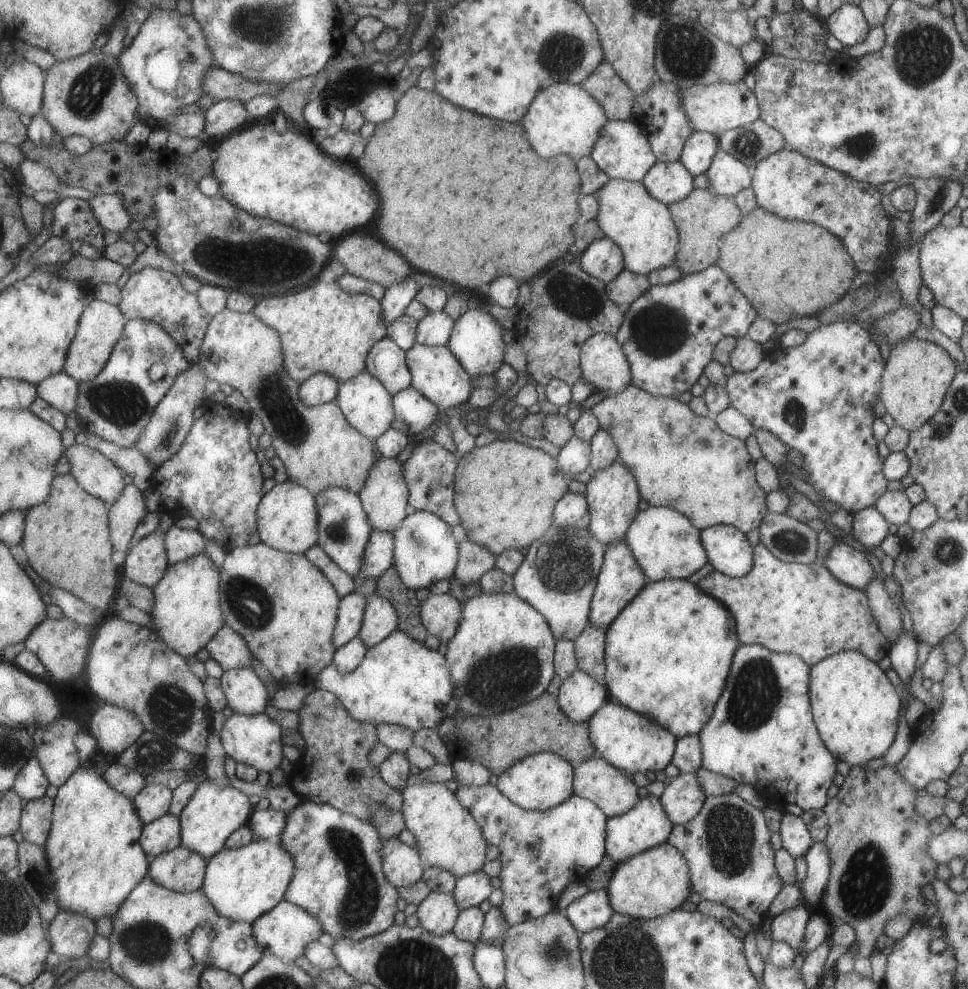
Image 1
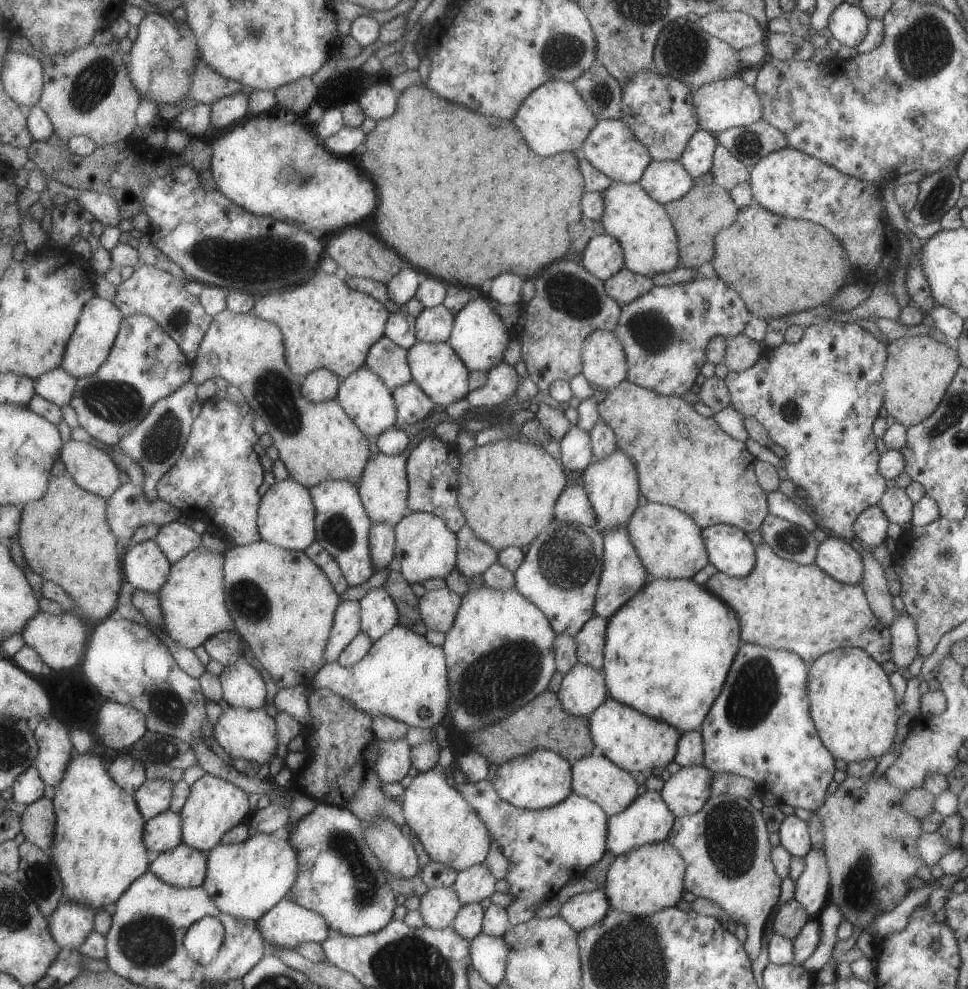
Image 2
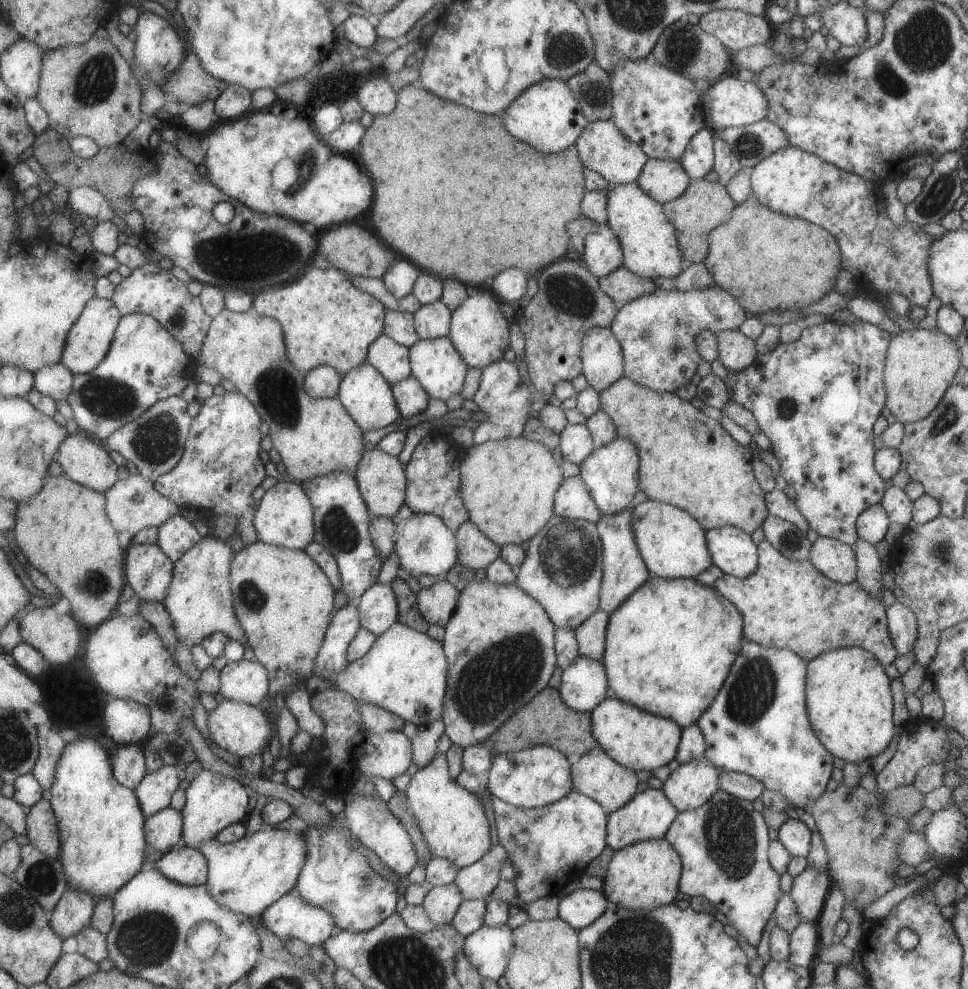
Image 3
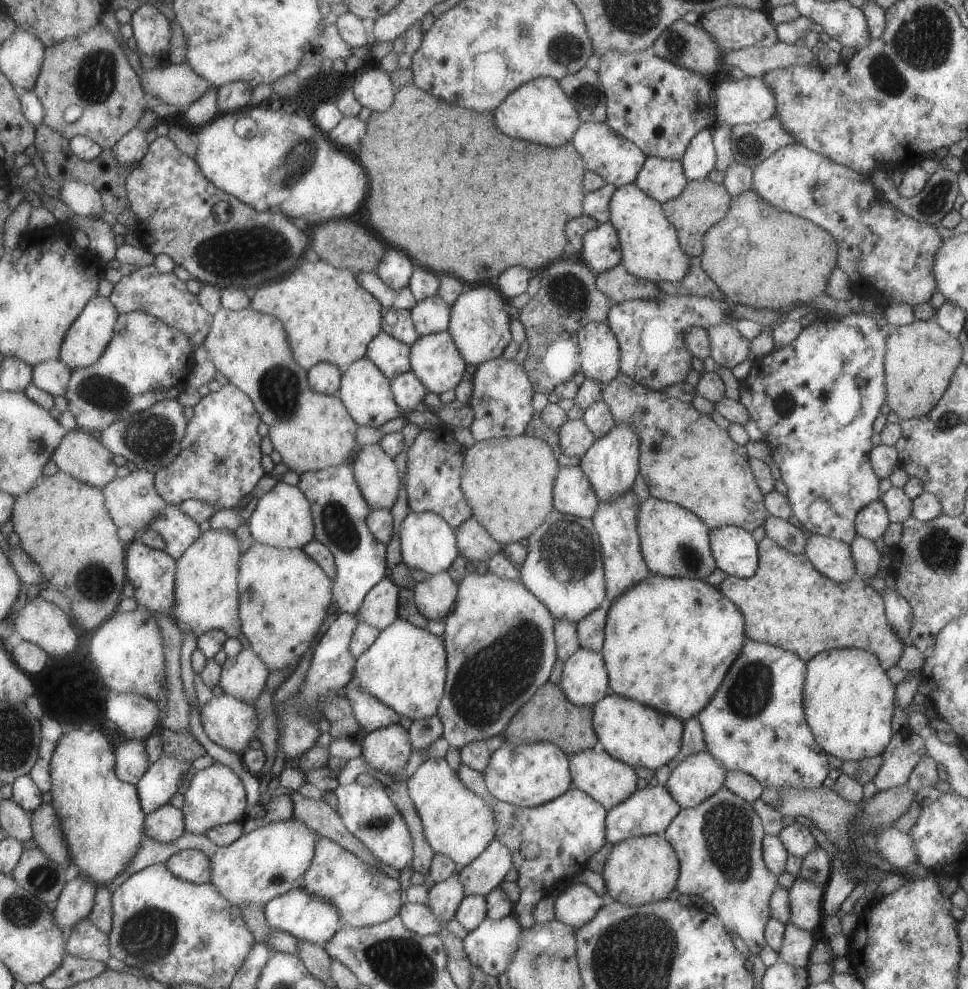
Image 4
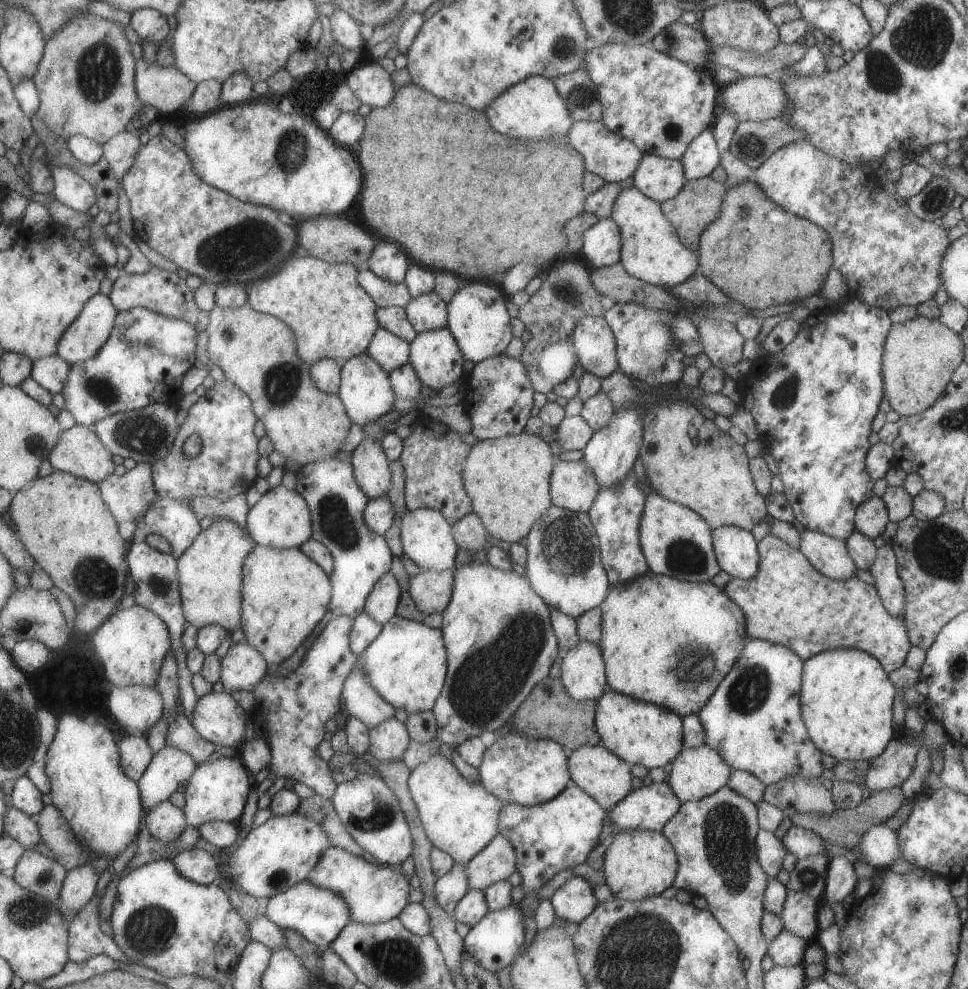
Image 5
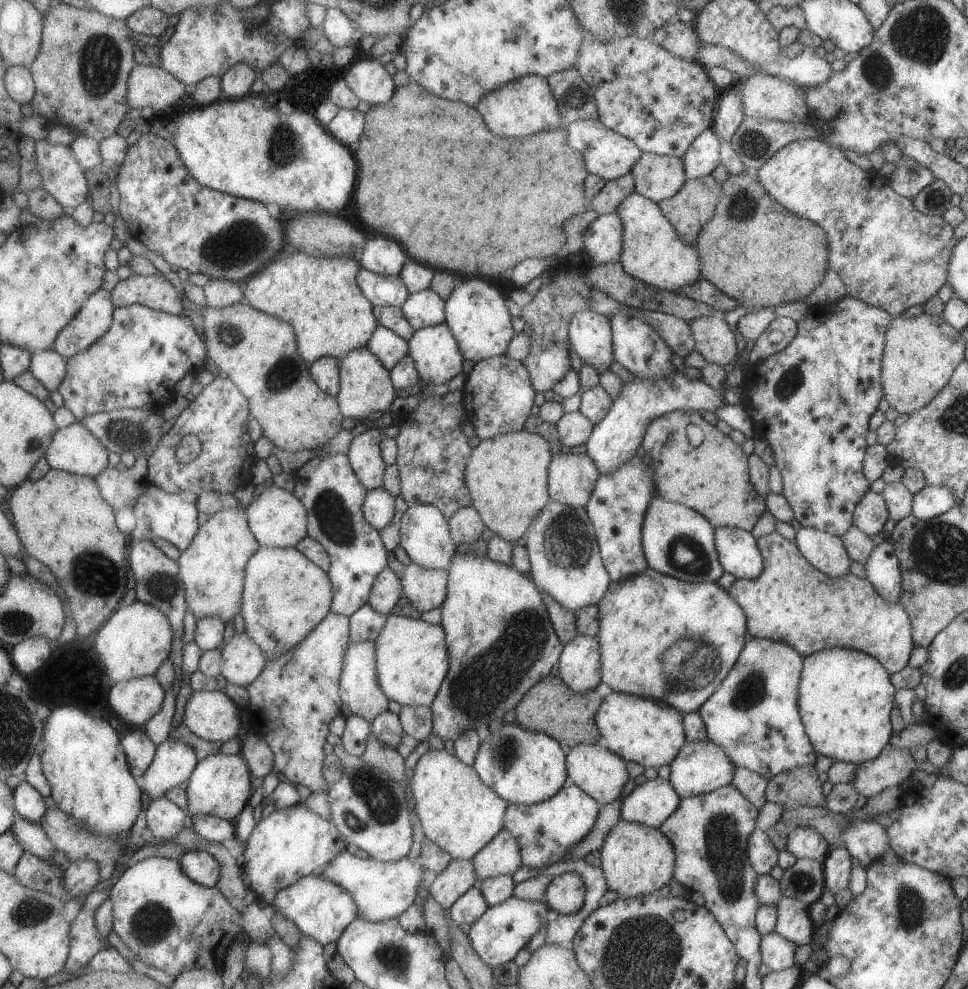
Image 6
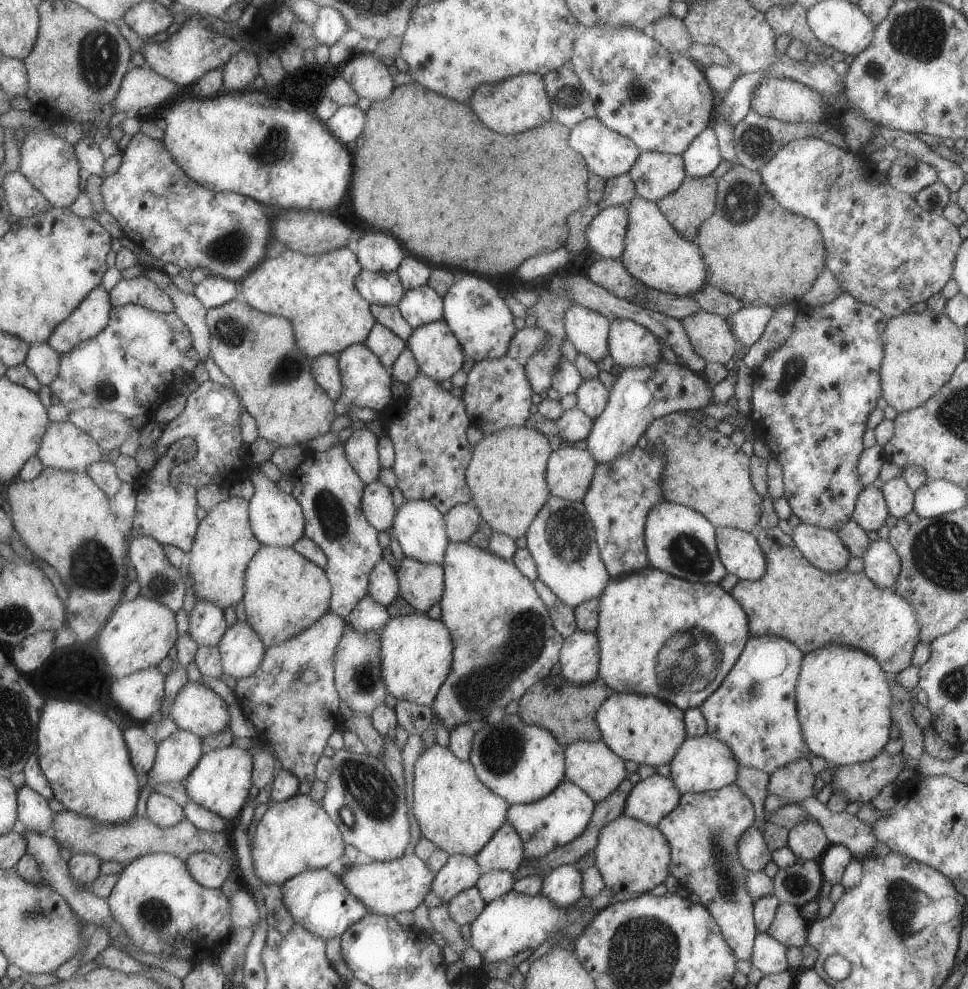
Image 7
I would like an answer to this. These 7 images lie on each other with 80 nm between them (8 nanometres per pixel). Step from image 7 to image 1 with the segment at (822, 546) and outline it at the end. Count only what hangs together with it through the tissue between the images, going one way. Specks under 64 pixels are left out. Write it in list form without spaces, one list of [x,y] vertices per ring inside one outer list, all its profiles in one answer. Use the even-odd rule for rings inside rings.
[[[835,542],[822,564],[839,582],[864,591],[875,577],[867,556],[855,547]]]

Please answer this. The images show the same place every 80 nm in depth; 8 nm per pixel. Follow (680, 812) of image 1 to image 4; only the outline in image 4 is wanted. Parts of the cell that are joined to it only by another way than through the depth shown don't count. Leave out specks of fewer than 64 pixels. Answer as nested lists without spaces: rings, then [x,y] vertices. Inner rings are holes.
[[[706,750],[677,760],[678,764],[670,770],[664,787],[681,809],[698,805],[722,787],[725,771]]]

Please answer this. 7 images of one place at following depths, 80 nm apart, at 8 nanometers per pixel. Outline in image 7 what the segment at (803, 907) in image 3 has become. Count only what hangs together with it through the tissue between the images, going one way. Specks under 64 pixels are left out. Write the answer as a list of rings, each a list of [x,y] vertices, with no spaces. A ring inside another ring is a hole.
[[[778,901],[776,913],[765,933],[786,947],[801,947],[807,944],[808,922],[794,904]]]

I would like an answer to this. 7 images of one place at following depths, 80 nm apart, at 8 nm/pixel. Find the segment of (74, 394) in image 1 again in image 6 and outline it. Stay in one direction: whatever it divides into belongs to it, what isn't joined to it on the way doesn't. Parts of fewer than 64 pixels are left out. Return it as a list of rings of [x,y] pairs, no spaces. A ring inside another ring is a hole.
[[[55,349],[32,355],[30,371],[53,392],[58,390],[68,373],[68,360]]]

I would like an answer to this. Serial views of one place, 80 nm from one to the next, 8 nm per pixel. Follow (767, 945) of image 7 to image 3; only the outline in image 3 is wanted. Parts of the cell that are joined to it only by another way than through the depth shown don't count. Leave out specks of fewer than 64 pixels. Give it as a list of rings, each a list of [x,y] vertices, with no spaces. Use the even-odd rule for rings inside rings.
[[[799,923],[790,933],[788,961],[810,969],[817,956],[818,929],[815,923]]]

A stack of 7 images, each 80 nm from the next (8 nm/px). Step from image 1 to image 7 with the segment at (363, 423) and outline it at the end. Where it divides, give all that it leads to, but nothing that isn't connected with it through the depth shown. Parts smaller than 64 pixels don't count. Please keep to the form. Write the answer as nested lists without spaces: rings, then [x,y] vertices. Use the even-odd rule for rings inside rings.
[[[364,343],[349,345],[336,356],[342,389],[334,408],[337,414],[345,413],[349,408],[373,408],[381,412],[391,404],[392,376]]]

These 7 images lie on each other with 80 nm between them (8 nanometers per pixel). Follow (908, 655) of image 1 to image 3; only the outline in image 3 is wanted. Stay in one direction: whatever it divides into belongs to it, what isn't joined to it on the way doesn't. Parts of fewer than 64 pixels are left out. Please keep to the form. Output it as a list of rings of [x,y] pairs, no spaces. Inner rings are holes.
[[[900,602],[884,609],[888,633],[896,653],[898,656],[911,653],[917,636],[915,615]]]

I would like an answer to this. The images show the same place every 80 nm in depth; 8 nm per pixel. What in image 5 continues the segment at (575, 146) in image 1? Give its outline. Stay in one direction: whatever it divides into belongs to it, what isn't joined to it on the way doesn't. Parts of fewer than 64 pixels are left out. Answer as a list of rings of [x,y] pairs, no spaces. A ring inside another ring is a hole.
[[[541,75],[527,77],[507,87],[483,112],[495,132],[511,138],[558,139],[560,136],[567,136],[570,126],[575,122],[552,79]]]

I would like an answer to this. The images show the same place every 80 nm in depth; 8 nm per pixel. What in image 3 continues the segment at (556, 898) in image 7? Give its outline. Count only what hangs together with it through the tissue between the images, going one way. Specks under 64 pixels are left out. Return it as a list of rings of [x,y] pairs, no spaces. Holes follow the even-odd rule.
[[[571,886],[571,890],[572,893],[562,897],[558,902],[558,917],[579,932],[580,928],[589,926],[595,919],[598,919],[609,902],[601,890],[576,889],[573,886]]]

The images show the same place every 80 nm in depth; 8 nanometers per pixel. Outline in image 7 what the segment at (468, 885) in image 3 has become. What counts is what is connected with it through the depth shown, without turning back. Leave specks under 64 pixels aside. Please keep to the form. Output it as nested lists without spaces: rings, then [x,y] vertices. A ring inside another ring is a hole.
[[[506,822],[493,833],[474,859],[481,873],[507,871],[514,874],[525,862],[521,839]]]

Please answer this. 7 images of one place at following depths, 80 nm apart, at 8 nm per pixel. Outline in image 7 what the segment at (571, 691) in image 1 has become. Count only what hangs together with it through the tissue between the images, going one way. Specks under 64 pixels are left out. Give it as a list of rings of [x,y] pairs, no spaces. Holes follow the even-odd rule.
[[[576,630],[563,639],[558,662],[559,676],[569,684],[592,683],[598,676],[598,638],[596,633]]]

